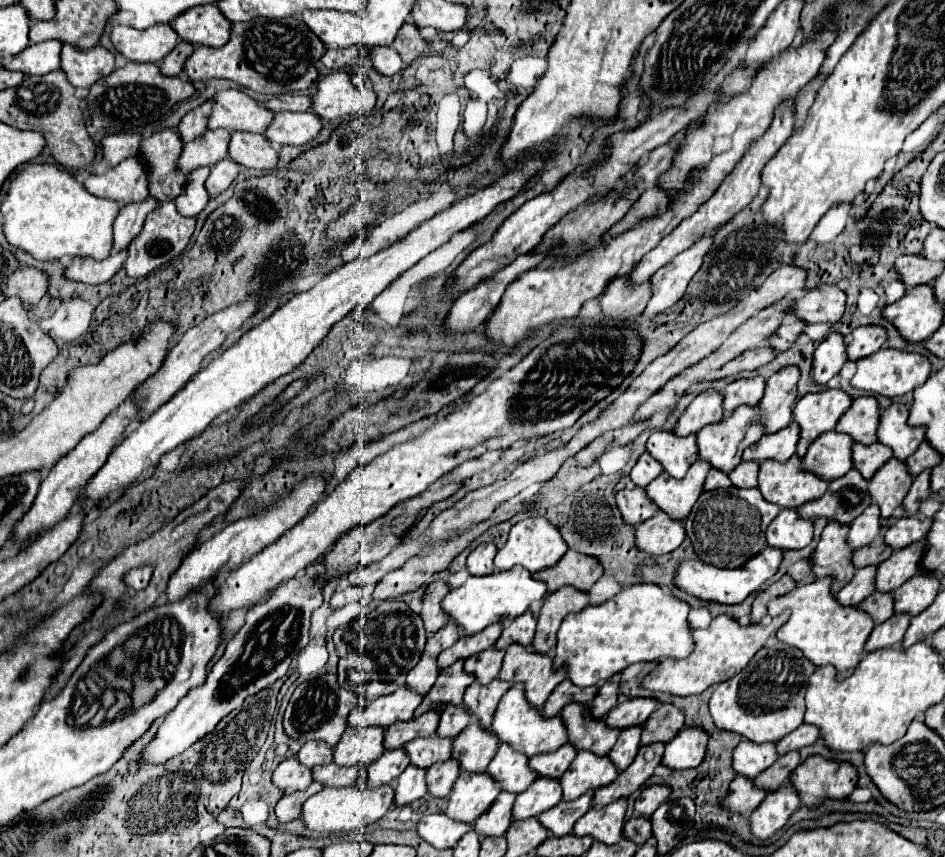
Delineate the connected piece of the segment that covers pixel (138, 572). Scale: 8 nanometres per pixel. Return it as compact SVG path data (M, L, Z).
M151 566L135 568L135 570L131 570L131 572L125 576L125 582L127 582L127 586L131 586L131 588L143 590L143 588L147 586L149 578L151 578L151 572L153 572L153 568L151 568Z

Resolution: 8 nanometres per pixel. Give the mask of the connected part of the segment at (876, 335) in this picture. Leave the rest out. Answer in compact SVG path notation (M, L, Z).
M877 324L857 326L847 340L847 356L849 360L859 360L883 348L885 342L887 342L887 330L883 326Z

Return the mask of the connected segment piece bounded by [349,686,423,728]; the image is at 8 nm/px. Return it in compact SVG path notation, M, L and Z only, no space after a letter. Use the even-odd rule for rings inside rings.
M403 686L387 696L379 696L377 700L363 706L359 712L353 712L349 716L349 724L355 728L367 728L367 726L387 728L393 722L411 720L421 700L423 696L419 696L417 692L411 692L409 686Z

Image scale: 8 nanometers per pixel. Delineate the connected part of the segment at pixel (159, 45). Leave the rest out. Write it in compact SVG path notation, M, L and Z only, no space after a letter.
M117 24L111 30L111 40L127 60L157 64L177 46L179 34L171 24L155 24L147 30Z

